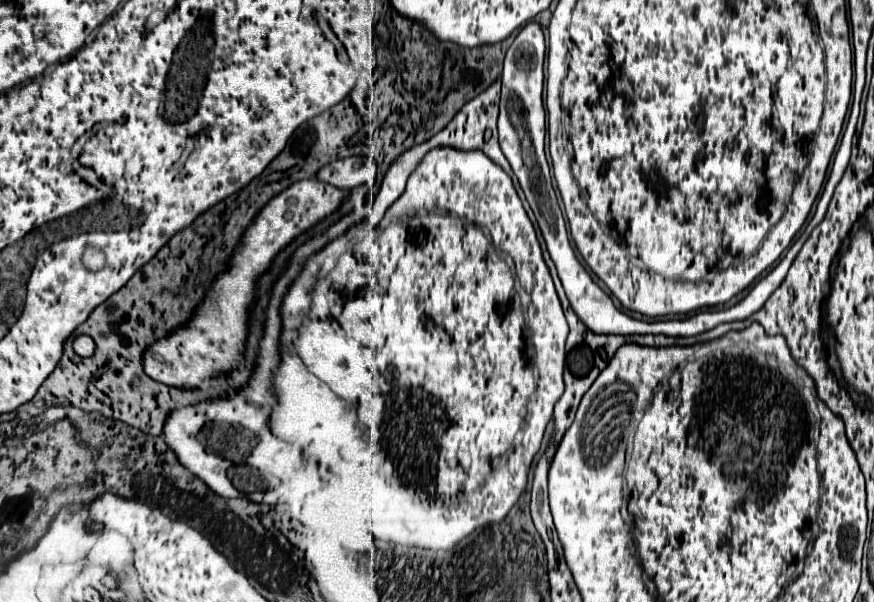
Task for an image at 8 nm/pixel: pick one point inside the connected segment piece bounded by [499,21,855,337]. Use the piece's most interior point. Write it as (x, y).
(522, 126)

